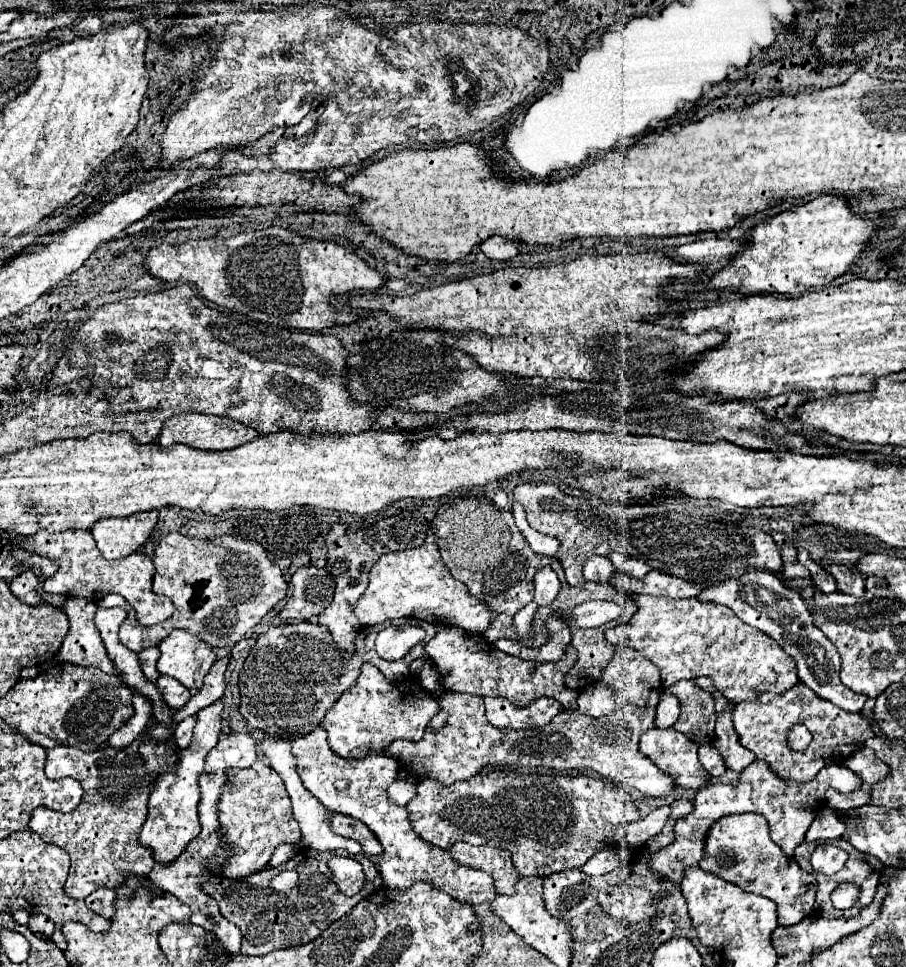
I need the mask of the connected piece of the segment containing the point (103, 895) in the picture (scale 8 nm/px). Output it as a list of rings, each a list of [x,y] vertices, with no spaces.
[[[104,888],[96,890],[84,902],[86,902],[86,906],[90,910],[96,910],[97,914],[110,919],[116,910],[116,906],[114,906],[114,902],[116,902],[116,890],[104,890]]]

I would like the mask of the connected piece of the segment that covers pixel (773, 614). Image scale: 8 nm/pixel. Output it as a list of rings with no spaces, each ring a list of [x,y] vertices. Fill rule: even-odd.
[[[756,570],[746,572],[738,578],[730,578],[720,584],[712,584],[704,588],[698,594],[698,600],[728,606],[742,622],[774,638],[796,660],[800,682],[804,682],[816,696],[840,706],[846,712],[852,712],[852,714],[862,712],[868,696],[856,694],[840,682],[840,656],[834,644],[824,636],[820,628],[814,626],[812,616],[808,608],[804,606],[804,600],[800,598],[800,594],[784,588],[776,576],[756,572]]]

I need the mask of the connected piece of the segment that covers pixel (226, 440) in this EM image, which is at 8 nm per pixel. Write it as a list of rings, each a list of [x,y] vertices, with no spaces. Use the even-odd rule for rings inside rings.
[[[178,414],[172,416],[160,436],[158,436],[158,444],[160,446],[170,446],[170,444],[186,444],[192,448],[200,448],[200,450],[230,450],[236,448],[240,444],[246,444],[248,440],[254,440],[258,436],[256,430],[246,428],[230,418],[220,418],[220,416],[206,416],[206,414]]]

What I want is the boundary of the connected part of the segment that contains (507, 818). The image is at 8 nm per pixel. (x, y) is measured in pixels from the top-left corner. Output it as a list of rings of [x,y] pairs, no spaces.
[[[486,770],[468,778],[464,782],[456,782],[452,786],[444,786],[436,780],[422,780],[418,784],[416,798],[408,804],[412,828],[414,832],[442,848],[450,850],[456,842],[468,842],[474,846],[488,844],[494,848],[504,848],[512,852],[512,860],[522,876],[550,876],[564,870],[582,868],[588,858],[596,852],[614,846],[614,830],[640,820],[638,806],[634,798],[608,780],[596,780],[588,776],[560,776],[560,774],[522,774],[512,770]]]

